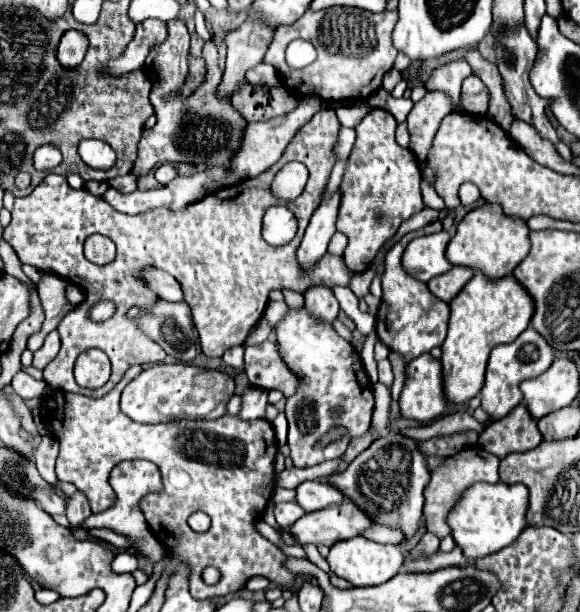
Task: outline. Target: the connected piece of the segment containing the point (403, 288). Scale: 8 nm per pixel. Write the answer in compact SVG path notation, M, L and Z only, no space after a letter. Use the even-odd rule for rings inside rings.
M431 222L427 226L423 226L421 230L409 232L405 234L385 256L385 272L381 276L382 280L382 300L381 308L377 312L377 336L379 340L391 350L403 356L403 362L409 364L411 360L415 360L417 356L429 352L435 346L441 346L447 334L447 326L449 326L449 304L439 300L437 296L431 294L431 290L427 288L425 282L409 276L403 270L401 264L401 256L407 248L407 244L419 236L427 236L427 234L435 234L439 232L443 226L441 222Z

